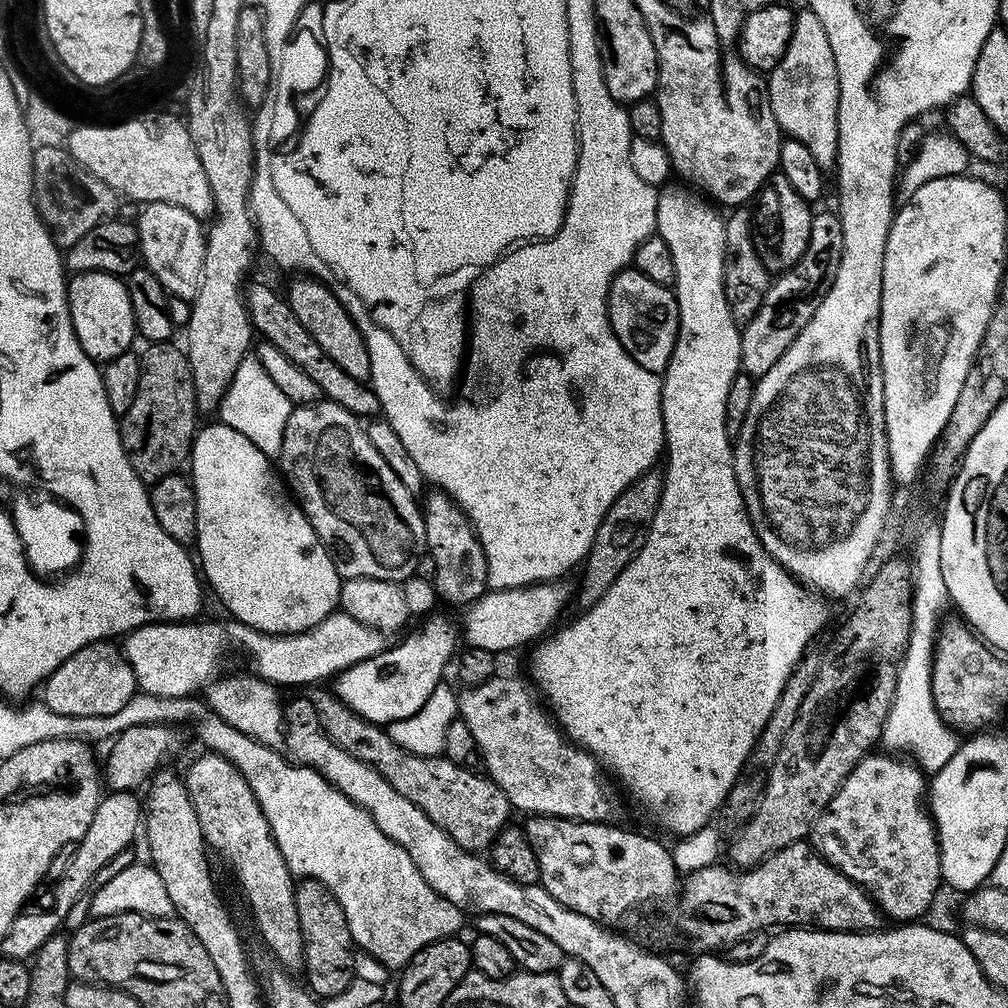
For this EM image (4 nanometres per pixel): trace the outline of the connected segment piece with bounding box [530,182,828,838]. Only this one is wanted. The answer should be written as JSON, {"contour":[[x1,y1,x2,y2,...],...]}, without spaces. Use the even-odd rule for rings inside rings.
{"contour":[[669,182,656,193,656,232,670,246,670,254,674,254,674,274,676,282,674,291,678,302,680,329,674,350,670,354,670,362,662,373,660,385,660,401,662,402,662,422,664,423,664,447,668,465,662,468,664,489,658,502,658,510,648,527,646,542,642,550,614,578,614,582,602,594,602,598,591,601,588,608,577,620,569,622,565,628,553,631,547,638,535,645,536,653,532,656,532,676,530,680,546,701,551,715,560,725,565,737,573,744,585,748,596,757,605,769,608,768,620,779,620,784,649,812,658,817,662,827,673,832,673,837,683,838,692,832,700,832,703,824,721,811,721,804,728,792,744,771,744,764,758,742,766,722,770,722,770,714,774,714,774,706,778,706,778,698,782,694,782,686,786,686,786,678,796,669,797,662,809,651,816,631,824,624,828,616,825,601,819,595,806,590,796,577,784,571,784,567,772,558,762,546,758,534,748,516,748,508,744,505,742,490,738,486,738,478,734,470,733,445,726,426,726,394,730,394,730,382,734,382,740,367,740,334,741,325,730,314,730,306,726,302,724,289,724,222,725,217,715,212,717,209,699,191,685,186,680,182]]}

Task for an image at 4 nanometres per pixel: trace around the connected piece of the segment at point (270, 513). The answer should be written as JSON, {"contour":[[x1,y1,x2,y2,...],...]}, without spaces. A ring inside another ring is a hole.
{"contour":[[213,422,197,431,192,442,191,464,190,479,198,502,195,542,195,547,200,548,198,564,207,587,216,591,217,598,229,612,227,615,259,632,291,634,305,632,337,611,342,581,332,555,304,517,299,503,290,495,270,457,262,454,246,434]]}

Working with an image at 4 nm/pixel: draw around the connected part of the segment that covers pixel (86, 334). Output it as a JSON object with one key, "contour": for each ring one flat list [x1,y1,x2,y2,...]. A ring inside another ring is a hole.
{"contour":[[77,272,68,280,68,309,70,310,70,322,74,326,74,334,86,350,91,360,107,362,118,358,118,354,129,351,133,347,132,339,137,339,136,323,134,322,134,310,130,306,130,294,128,285,115,272]]}

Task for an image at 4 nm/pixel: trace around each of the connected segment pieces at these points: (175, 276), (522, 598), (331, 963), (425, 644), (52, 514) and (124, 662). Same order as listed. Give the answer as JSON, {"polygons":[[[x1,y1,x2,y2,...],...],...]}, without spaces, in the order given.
{"polygons":[[[167,202,145,203,134,220,140,239,138,249,143,267,148,268,158,282,168,291,169,297,176,296,191,302,198,294,204,265,204,241,206,228,202,221,179,206]],[[559,579,544,581,540,584,532,584,526,587,493,589,486,592,475,603,469,605,469,608,465,611,467,614,464,618,464,632,462,628,463,639,465,636,467,640,465,643,471,648,490,650,497,654,503,654,503,652,526,644,532,639,532,641,535,641,543,637,549,631,548,626,561,614,570,600,570,586,568,582]],[[301,879,296,884,296,905,298,922,302,926,304,939,303,975,308,975,306,984,317,997,327,998,341,994,354,979,355,958,354,943,347,926,346,915,338,899,322,882]],[[425,619,424,629,406,637,397,648,389,647,387,651,368,657,339,673,334,680,334,692,339,700,371,724,381,726,410,718,410,714,418,714,418,710,426,706,426,698,434,694,434,686,445,679,444,667,448,659,450,664,458,652,457,629,455,632,446,620,432,619]],[[15,495,13,504,10,504,12,521,15,522,16,532,23,542,24,553,28,559,28,565,33,572,44,578,56,578,61,574,72,571,80,562,80,555,83,552,84,523,81,516,68,505,54,498,35,499]],[[111,639,97,640,95,644,87,644,66,658,66,662,62,662,62,666,58,666,58,670,54,670,44,681,42,703,50,706,54,714,71,716,97,716,122,710,122,706,130,702,138,689,130,662,124,657,123,651,112,644,115,643]]]}

